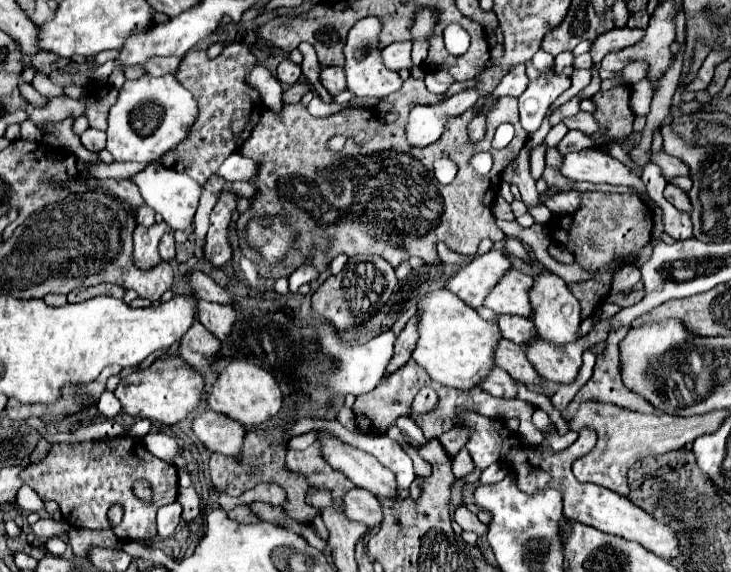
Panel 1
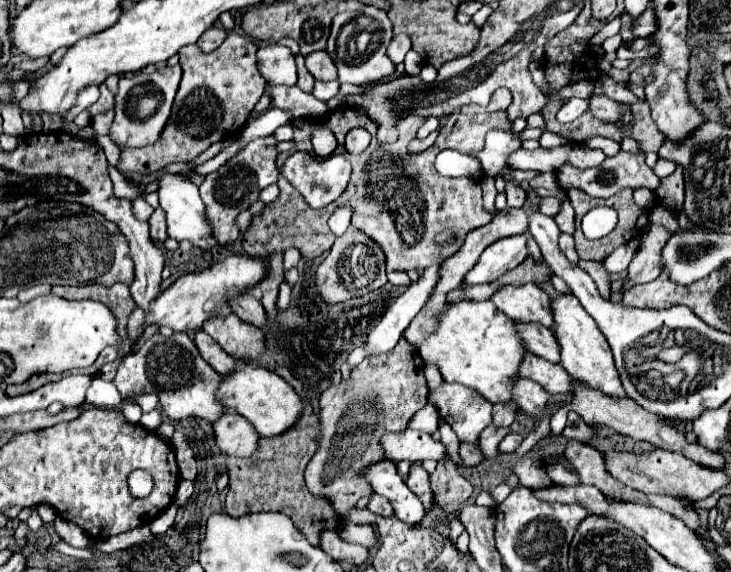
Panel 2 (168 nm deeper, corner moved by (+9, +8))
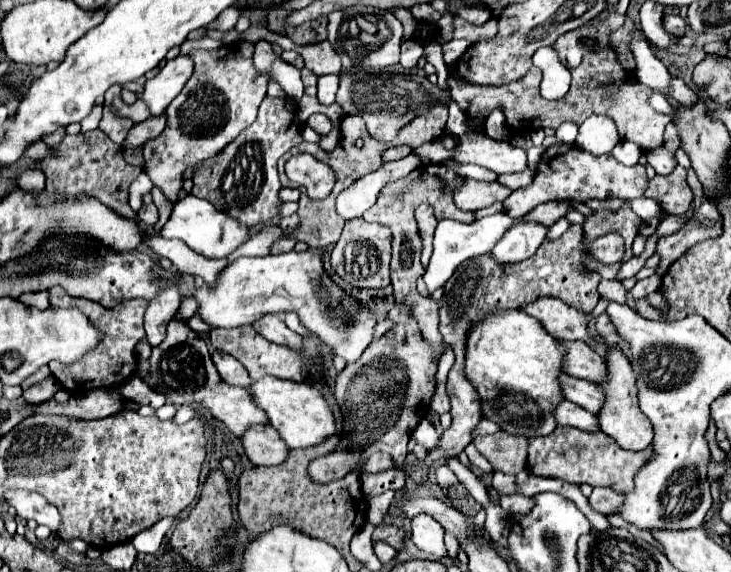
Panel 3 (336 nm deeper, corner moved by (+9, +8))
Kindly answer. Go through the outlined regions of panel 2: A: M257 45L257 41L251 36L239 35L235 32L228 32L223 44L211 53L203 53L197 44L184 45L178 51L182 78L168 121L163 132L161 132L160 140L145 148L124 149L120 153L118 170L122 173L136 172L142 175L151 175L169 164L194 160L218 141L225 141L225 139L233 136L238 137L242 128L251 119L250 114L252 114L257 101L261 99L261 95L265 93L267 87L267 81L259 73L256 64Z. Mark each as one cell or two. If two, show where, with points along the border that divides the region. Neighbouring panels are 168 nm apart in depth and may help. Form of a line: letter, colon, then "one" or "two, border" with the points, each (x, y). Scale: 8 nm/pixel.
A: one

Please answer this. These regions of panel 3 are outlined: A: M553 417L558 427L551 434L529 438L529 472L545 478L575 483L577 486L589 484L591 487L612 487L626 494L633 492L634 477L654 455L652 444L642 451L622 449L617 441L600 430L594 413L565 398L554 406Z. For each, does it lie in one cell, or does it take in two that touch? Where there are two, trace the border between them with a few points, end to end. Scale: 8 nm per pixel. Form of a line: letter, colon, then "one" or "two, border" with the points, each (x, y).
A: two, border (558, 426), (568, 425), (588, 431), (599, 430)

